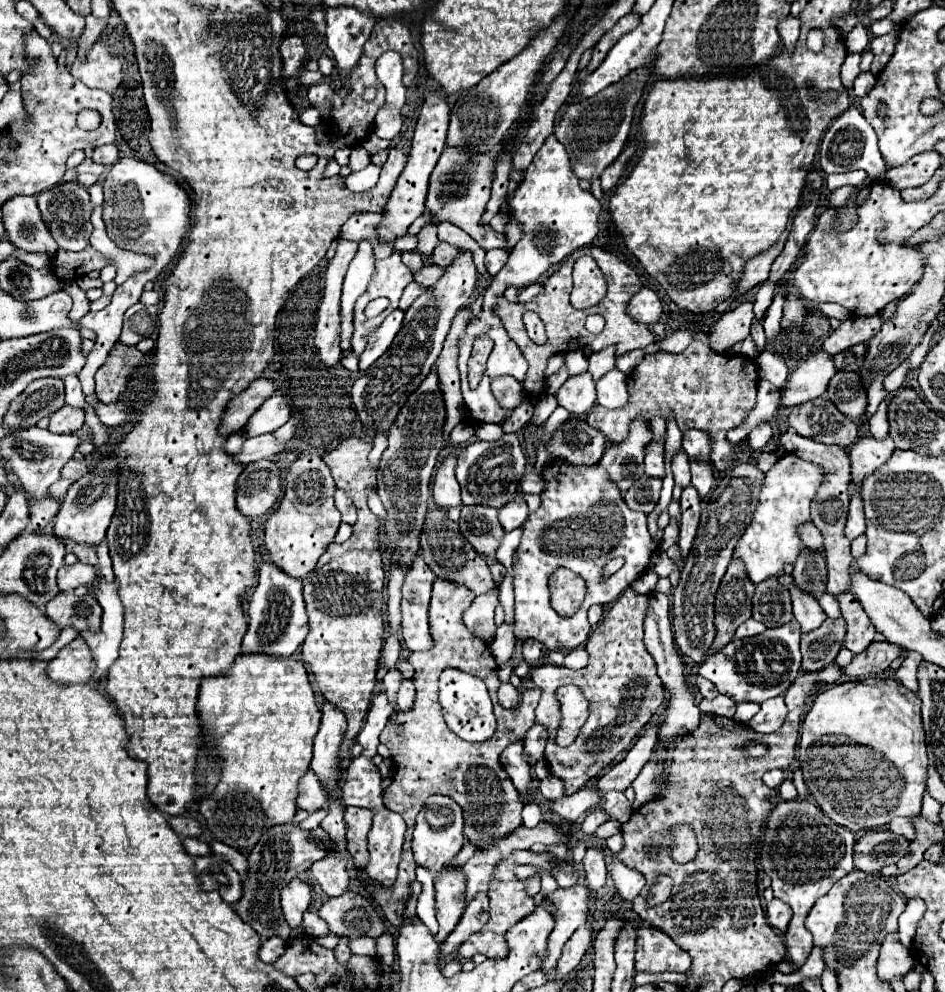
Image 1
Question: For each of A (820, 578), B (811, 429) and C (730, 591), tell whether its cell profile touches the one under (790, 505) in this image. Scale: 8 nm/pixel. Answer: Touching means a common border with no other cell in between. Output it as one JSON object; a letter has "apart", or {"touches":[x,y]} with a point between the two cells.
{"A":{"touches":[798,555]},"B":"apart","C":{"touches":[745,569]}}

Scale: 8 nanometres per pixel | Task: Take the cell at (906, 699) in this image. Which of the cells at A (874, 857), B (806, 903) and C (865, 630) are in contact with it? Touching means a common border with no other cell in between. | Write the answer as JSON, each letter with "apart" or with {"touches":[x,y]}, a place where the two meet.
{"A":{"touches":[872,829]},"B":{"touches":[831,818]},"C":"apart"}

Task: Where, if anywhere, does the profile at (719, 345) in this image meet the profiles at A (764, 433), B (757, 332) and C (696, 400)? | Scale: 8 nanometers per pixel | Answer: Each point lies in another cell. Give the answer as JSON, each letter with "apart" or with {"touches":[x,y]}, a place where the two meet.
{"A":"apart","B":{"touches":[750,327]},"C":{"touches":[712,349]}}

